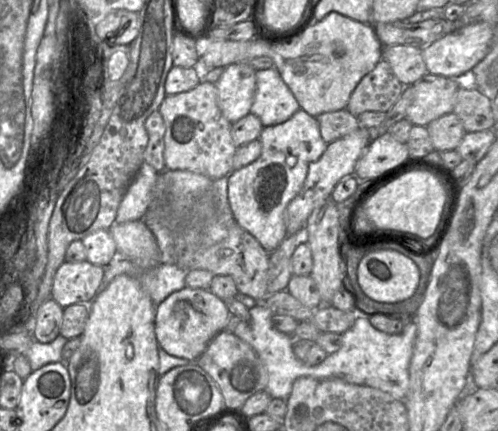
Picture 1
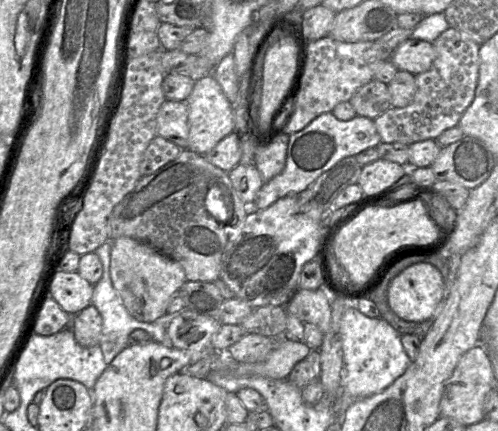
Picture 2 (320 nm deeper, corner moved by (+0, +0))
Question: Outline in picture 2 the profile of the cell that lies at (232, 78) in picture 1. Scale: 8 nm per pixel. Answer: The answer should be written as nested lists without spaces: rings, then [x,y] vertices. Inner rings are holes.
[[[208,75],[206,77],[203,77],[203,78],[199,79],[199,80],[195,81],[195,85],[193,87],[193,90],[192,90],[191,94],[189,95],[189,97],[187,98],[187,100],[186,101],[176,101],[176,102],[186,102],[186,104],[187,104],[188,121],[189,121],[189,137],[188,137],[188,149],[189,150],[191,150],[193,152],[196,152],[198,154],[201,154],[201,155],[205,155],[207,152],[212,150],[223,138],[225,138],[226,136],[228,136],[229,134],[234,132],[234,118],[233,118],[233,110],[232,110],[231,103],[227,99],[225,94],[223,93],[220,85],[215,80],[213,75]]]

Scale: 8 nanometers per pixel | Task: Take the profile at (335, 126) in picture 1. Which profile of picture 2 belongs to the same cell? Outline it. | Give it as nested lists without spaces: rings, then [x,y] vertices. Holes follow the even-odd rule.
[[[453,27],[442,32],[432,43],[436,57],[429,70],[415,75],[416,93],[412,102],[401,108],[390,107],[382,115],[373,119],[381,142],[400,142],[410,145],[427,139],[436,139],[444,130],[458,125],[462,114],[473,101],[478,82],[481,45]]]

